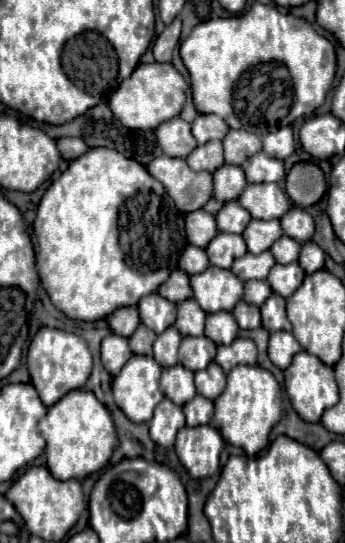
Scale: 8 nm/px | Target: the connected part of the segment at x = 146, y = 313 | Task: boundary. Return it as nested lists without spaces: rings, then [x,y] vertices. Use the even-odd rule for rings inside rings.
[[[158,292],[144,296],[138,304],[138,312],[142,324],[152,328],[156,334],[164,332],[164,328],[172,326],[176,320],[176,304],[164,300]]]

